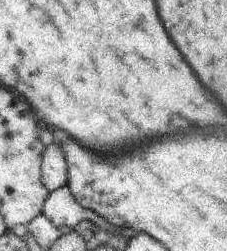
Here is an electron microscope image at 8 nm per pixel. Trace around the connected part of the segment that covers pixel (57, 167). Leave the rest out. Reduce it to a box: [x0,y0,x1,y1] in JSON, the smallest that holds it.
[44,142,70,191]

